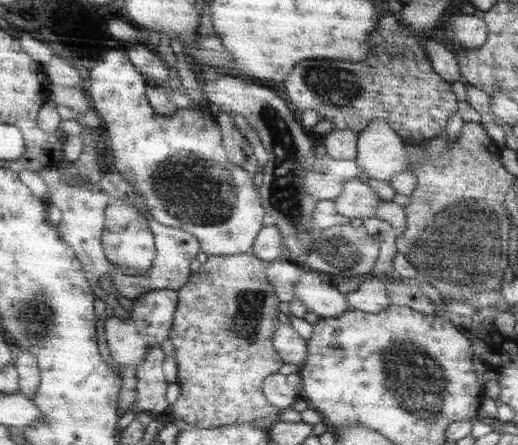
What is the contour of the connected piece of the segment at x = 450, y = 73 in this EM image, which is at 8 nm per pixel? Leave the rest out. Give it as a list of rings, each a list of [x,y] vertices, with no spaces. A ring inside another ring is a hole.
[[[424,38],[424,50],[430,60],[432,70],[442,77],[445,81],[452,83],[454,80],[463,81],[455,58],[457,51],[448,47],[443,42]]]

